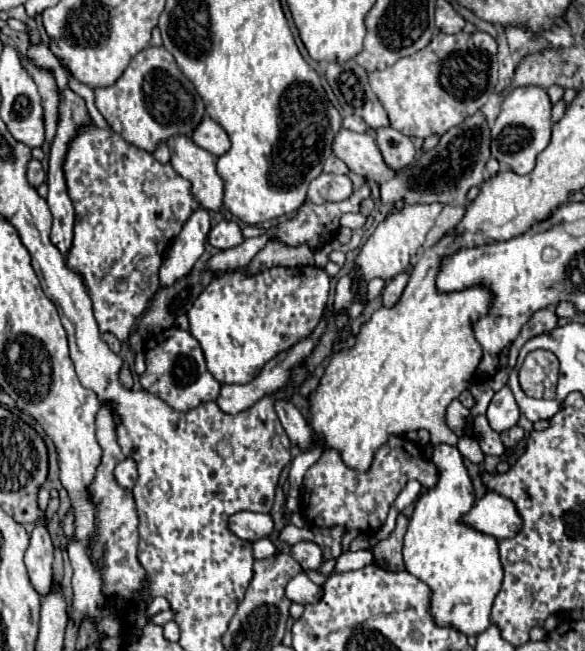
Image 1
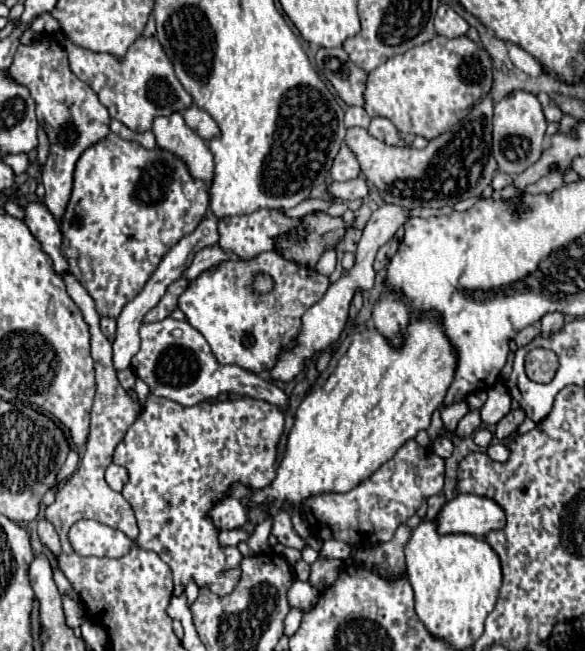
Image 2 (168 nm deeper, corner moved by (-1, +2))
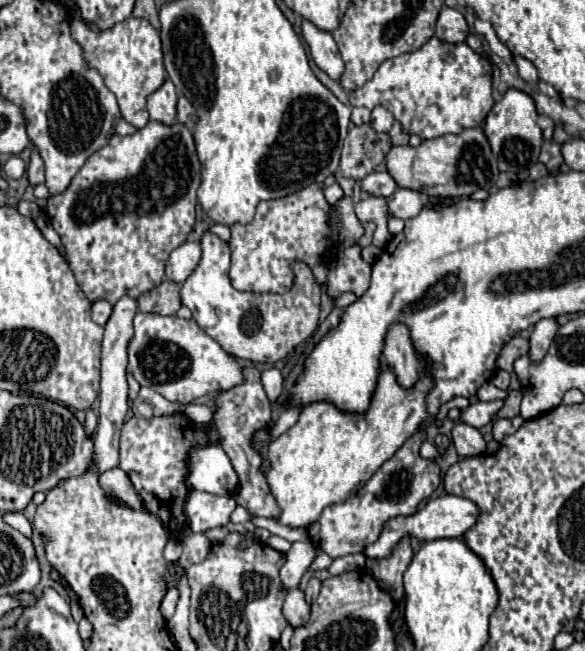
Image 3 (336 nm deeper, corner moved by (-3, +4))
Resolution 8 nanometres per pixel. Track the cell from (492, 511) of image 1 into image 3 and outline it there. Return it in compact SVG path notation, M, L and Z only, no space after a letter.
M456 495L436 497L436 499L430 499L426 503L426 507L416 511L414 515L410 515L410 517L396 517L392 521L388 521L384 531L382 531L382 535L380 535L380 539L376 543L368 545L364 549L364 555L366 557L374 557L374 559L382 559L382 557L390 555L392 547L404 535L414 535L420 541L432 541L432 539L442 539L442 537L464 537L464 533L476 525L478 517L480 517L480 507L476 503L472 503L470 499L466 499L466 497L456 497Z

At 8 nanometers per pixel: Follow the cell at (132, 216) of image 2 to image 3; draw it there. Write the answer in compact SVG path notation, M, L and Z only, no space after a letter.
M150 121L134 135L112 135L106 147L88 157L64 193L48 197L46 215L64 243L76 283L92 303L104 299L114 305L124 295L140 297L162 283L168 255L186 241L194 227L198 187L200 161L196 159L192 133L182 123L166 127Z

